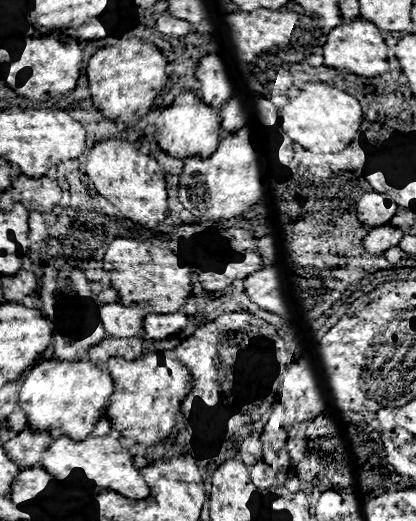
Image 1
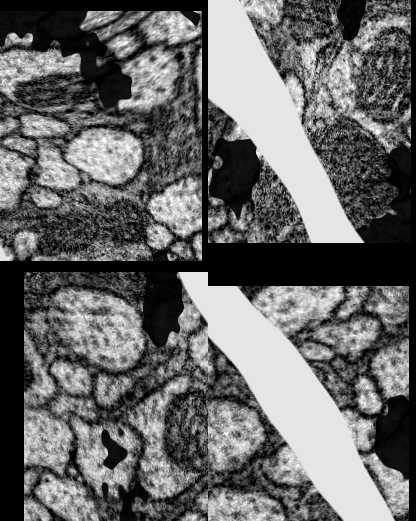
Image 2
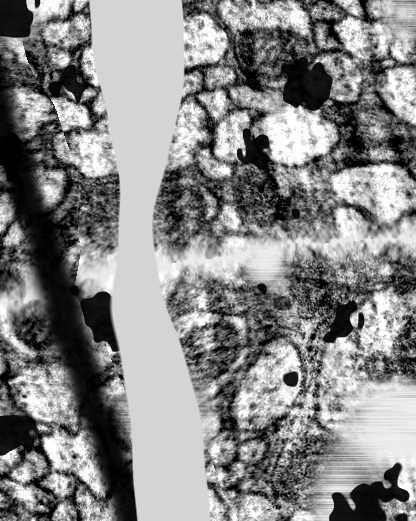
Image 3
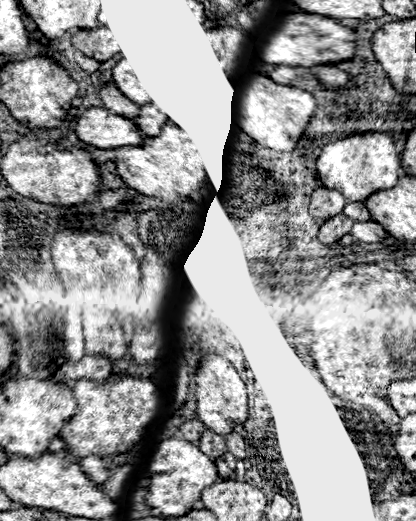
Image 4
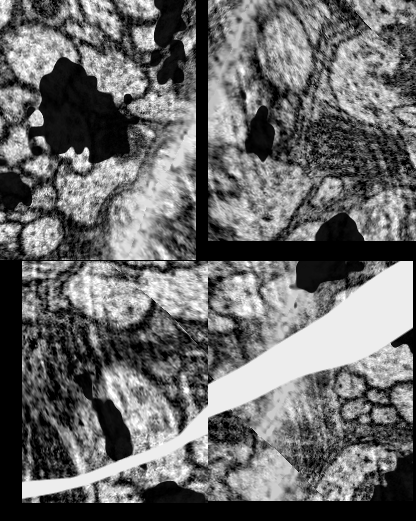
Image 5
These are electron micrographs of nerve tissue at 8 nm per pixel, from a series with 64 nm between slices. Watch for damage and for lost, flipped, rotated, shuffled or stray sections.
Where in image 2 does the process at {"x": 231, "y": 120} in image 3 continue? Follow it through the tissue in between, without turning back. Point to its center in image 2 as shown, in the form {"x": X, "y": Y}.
{"x": 57, "y": 174}

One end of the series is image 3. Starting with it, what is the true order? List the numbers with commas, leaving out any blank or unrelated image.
3, 5, 4, 1, 2

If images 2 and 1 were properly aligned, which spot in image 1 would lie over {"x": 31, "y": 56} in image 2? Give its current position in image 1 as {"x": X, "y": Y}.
{"x": 277, "y": 22}

